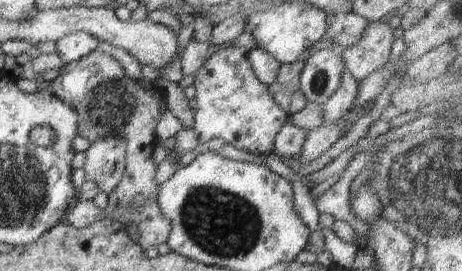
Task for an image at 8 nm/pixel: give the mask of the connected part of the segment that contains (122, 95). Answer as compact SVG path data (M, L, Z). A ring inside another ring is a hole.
M97 50L80 61L63 65L61 75L50 83L52 94L70 105L73 111L77 111L77 135L91 143L109 135L119 137L125 143L125 172L115 192L109 195L107 207L101 210L93 200L77 200L67 211L63 221L77 229L87 228L106 218L119 221L125 229L129 225L135 225L138 233L134 238L139 239L137 245L143 251L149 247L158 248L168 242L171 225L159 208L159 184L155 180L157 164L153 161L157 144L155 129L163 114L160 106L164 97L163 91L155 85L153 89L143 89L141 83L127 76L123 67L111 55L101 54ZM127 203L133 203L137 213L129 213Z

